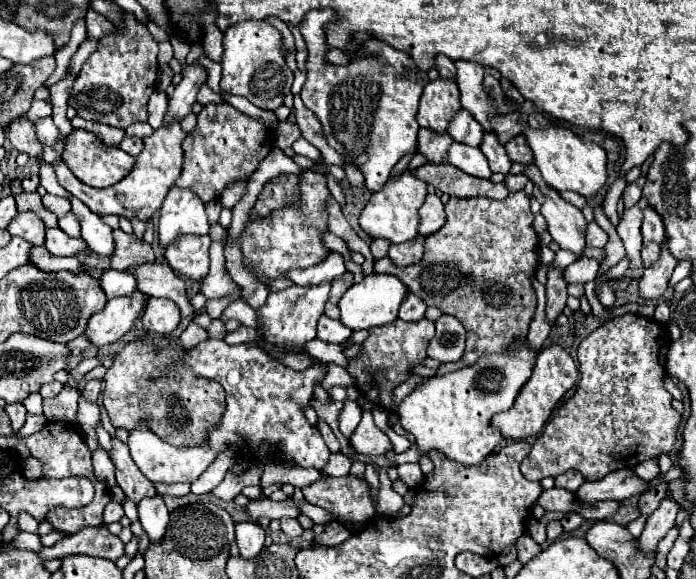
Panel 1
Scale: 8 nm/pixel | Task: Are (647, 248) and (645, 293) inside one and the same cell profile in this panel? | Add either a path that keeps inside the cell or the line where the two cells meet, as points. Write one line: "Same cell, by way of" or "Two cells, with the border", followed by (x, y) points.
Two cells, with the border (643, 269), (651, 267), (654, 263), (658, 262), (661, 253), (660, 244)

